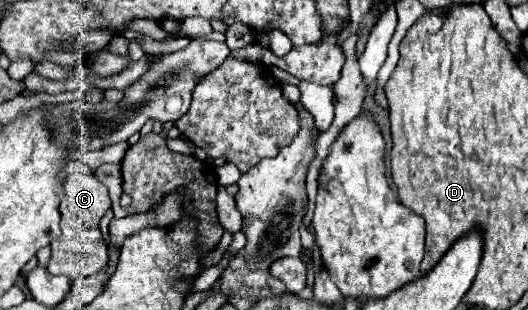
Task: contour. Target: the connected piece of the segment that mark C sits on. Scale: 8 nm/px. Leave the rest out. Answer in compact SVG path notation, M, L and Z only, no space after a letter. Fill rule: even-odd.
M68 174L64 184L64 196L60 202L62 236L50 244L52 246L52 258L48 264L50 274L64 274L70 280L78 280L82 276L96 274L108 262L108 246L100 234L98 222L106 214L110 204L112 202L108 196L108 188L94 176Z

